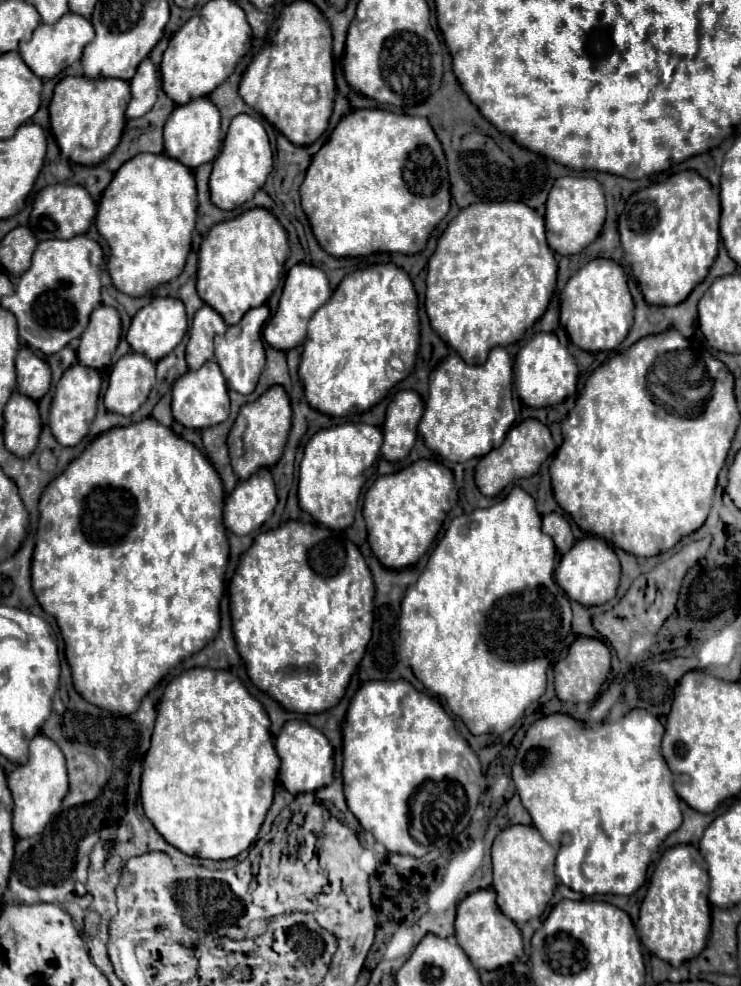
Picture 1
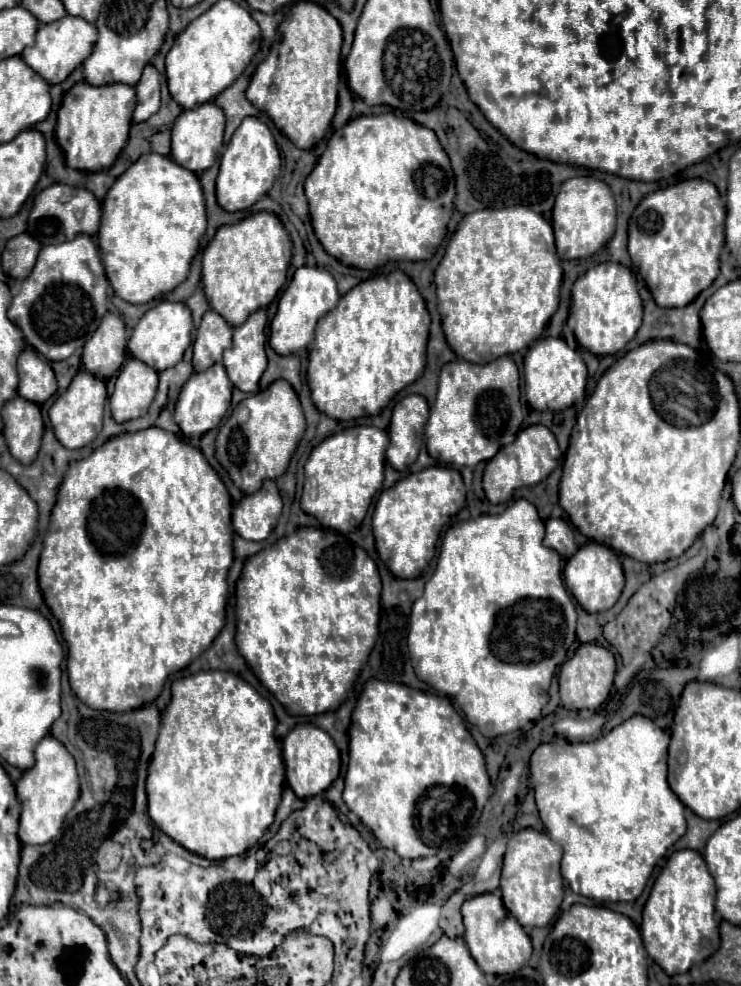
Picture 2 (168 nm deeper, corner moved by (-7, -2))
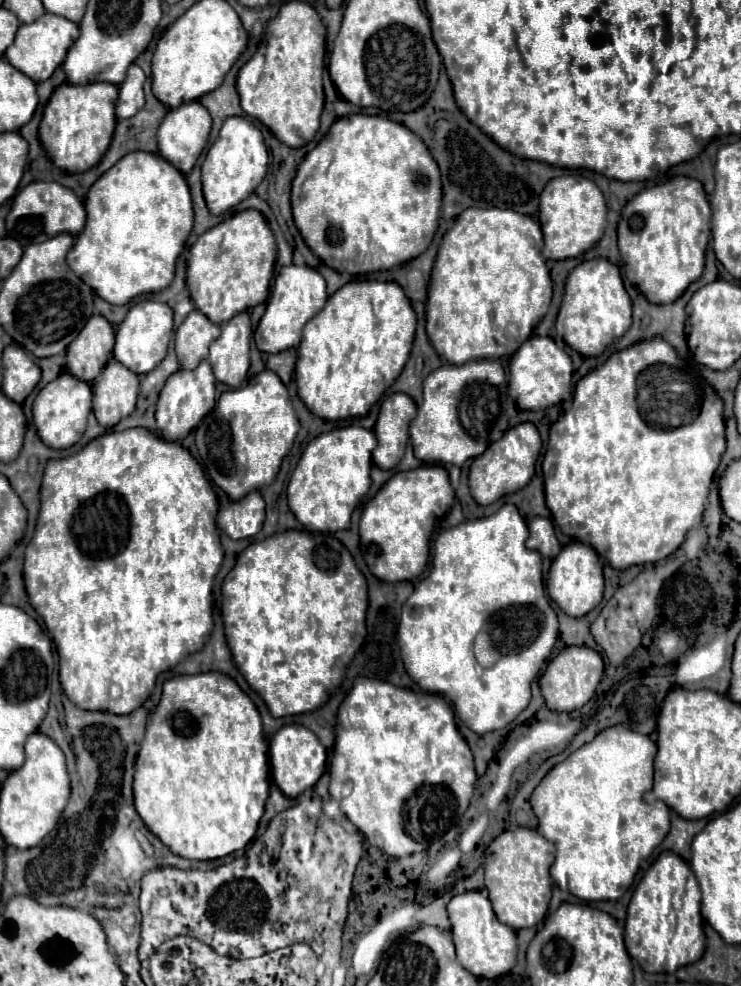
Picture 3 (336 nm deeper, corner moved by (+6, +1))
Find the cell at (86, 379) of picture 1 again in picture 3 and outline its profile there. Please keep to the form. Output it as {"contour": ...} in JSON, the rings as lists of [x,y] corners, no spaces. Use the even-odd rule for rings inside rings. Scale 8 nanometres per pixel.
{"contour":[[[62,372],[56,380],[48,382],[36,396],[32,412],[34,412],[34,426],[40,436],[40,440],[50,448],[70,448],[74,446],[84,430],[86,430],[86,418],[92,410],[92,388],[90,384],[82,384],[82,380],[74,380],[68,372]]]}

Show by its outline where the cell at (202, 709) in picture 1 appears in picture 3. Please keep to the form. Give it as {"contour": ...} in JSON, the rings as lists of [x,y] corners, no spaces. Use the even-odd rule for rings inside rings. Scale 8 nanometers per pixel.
{"contour":[[[208,672],[190,676],[194,680],[188,682],[184,690],[178,690],[180,678],[182,676],[164,684],[162,700],[150,714],[146,736],[136,758],[133,801],[146,828],[176,856],[190,860],[214,860],[244,848],[258,830],[258,820],[264,814],[264,804],[268,798],[268,744],[262,734],[262,720],[256,706],[236,686],[236,682],[218,672]],[[176,708],[190,712],[196,726],[182,728],[182,724],[174,722],[170,726],[168,714]]]}

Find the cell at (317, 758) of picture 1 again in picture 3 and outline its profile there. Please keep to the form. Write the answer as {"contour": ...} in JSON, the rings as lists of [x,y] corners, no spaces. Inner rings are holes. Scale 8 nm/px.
{"contour":[[[298,724],[282,726],[270,740],[270,764],[272,764],[272,778],[278,784],[278,788],[288,798],[296,798],[306,788],[312,788],[318,782],[318,778],[324,774],[326,748],[320,744],[318,736],[312,730]]]}

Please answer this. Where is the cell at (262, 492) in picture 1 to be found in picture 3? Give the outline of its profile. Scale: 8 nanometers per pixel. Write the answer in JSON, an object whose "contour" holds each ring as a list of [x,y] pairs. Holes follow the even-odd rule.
{"contour":[[[250,492],[250,496],[232,502],[217,514],[217,526],[234,540],[250,538],[260,532],[264,522],[264,500],[260,492]]]}

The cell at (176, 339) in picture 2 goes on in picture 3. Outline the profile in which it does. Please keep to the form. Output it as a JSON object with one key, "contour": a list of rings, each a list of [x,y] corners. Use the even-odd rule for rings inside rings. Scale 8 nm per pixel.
{"contour":[[[142,300],[130,308],[124,322],[116,330],[116,344],[114,344],[114,358],[130,368],[136,374],[152,372],[168,352],[168,344],[172,338],[172,308],[162,302]]]}

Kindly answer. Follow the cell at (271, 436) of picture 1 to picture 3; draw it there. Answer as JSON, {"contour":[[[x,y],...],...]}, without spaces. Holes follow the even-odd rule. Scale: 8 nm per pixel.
{"contour":[[[262,370],[244,388],[226,390],[216,408],[196,428],[196,448],[208,476],[230,500],[272,484],[284,456],[290,452],[300,424],[278,374]]]}

